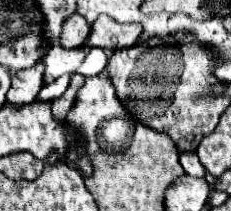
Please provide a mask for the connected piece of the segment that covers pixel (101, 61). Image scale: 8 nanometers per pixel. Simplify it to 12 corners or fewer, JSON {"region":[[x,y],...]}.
{"region":[[89,52],[81,64],[83,76],[93,76],[107,66],[105,52]]}

